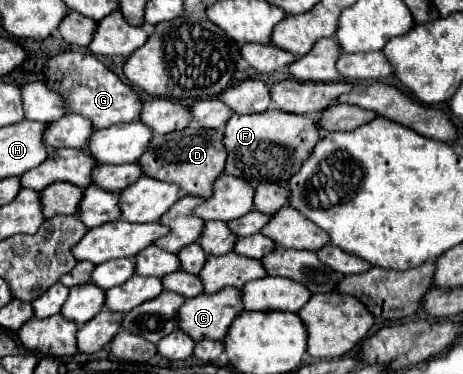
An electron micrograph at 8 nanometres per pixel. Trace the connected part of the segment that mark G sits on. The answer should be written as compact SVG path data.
M57 53L43 65L45 85L57 91L65 99L67 113L79 113L93 123L93 129L107 129L117 123L131 123L139 119L141 101L129 85L125 85L115 73L111 73L95 55L89 53Z

